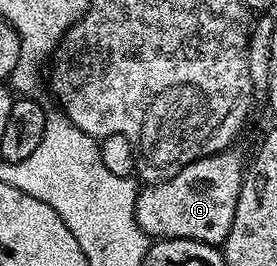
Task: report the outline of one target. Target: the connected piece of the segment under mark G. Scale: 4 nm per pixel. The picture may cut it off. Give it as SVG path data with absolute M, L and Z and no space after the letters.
M236 148L220 150L205 158L186 164L170 180L154 182L145 185L136 196L136 219L144 233L156 240L166 238L185 238L198 240L211 246L219 247L230 232L230 224L234 224L234 208L238 204L238 192L244 183L246 173L246 158L236 151Z

